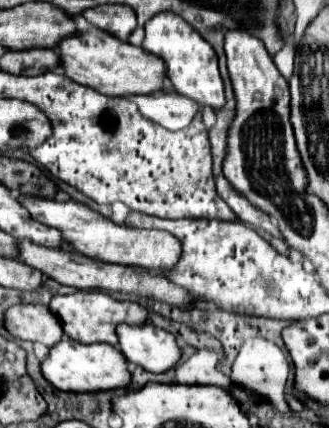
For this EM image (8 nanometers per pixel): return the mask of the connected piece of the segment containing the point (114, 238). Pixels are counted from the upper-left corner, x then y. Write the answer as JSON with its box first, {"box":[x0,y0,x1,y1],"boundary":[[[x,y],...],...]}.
{"box":[19,195,181,271],"boundary":[[[23,195],[19,197],[19,203],[31,213],[35,221],[61,231],[63,243],[69,249],[75,249],[77,253],[83,253],[87,257],[93,257],[105,263],[135,265],[135,267],[159,271],[159,269],[171,269],[181,255],[179,239],[167,235],[167,231],[133,231],[131,227],[117,225],[111,219],[105,219],[97,211],[75,201],[59,201],[59,199],[49,199],[49,197]]]}

